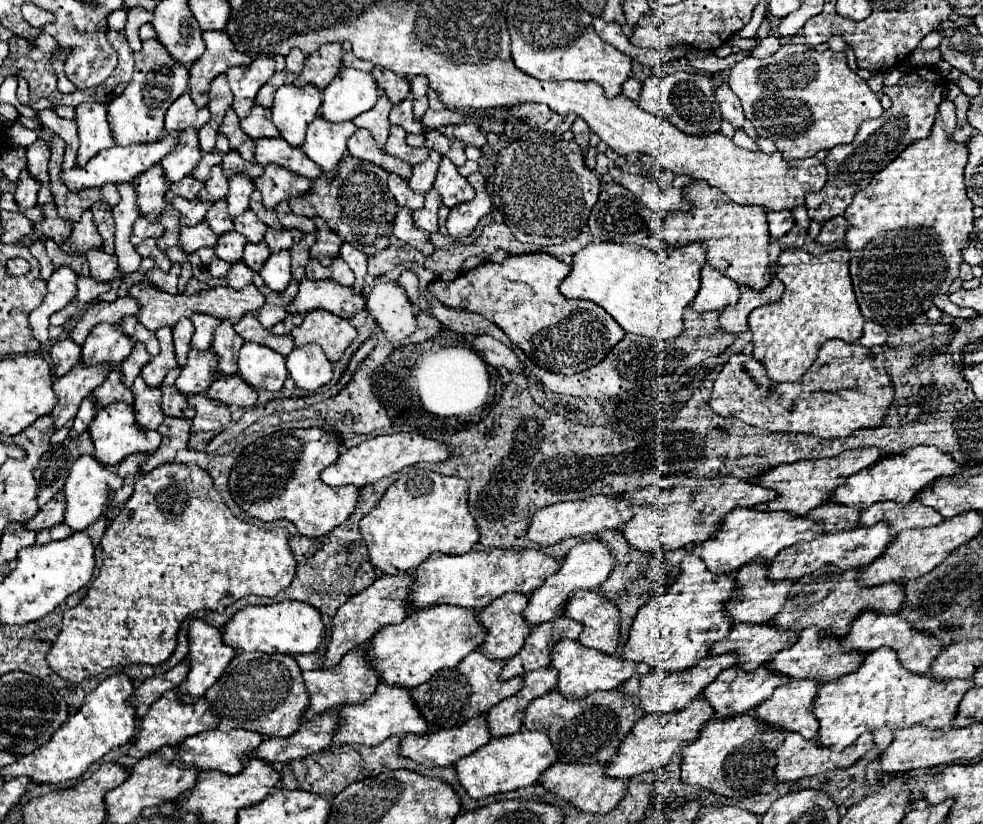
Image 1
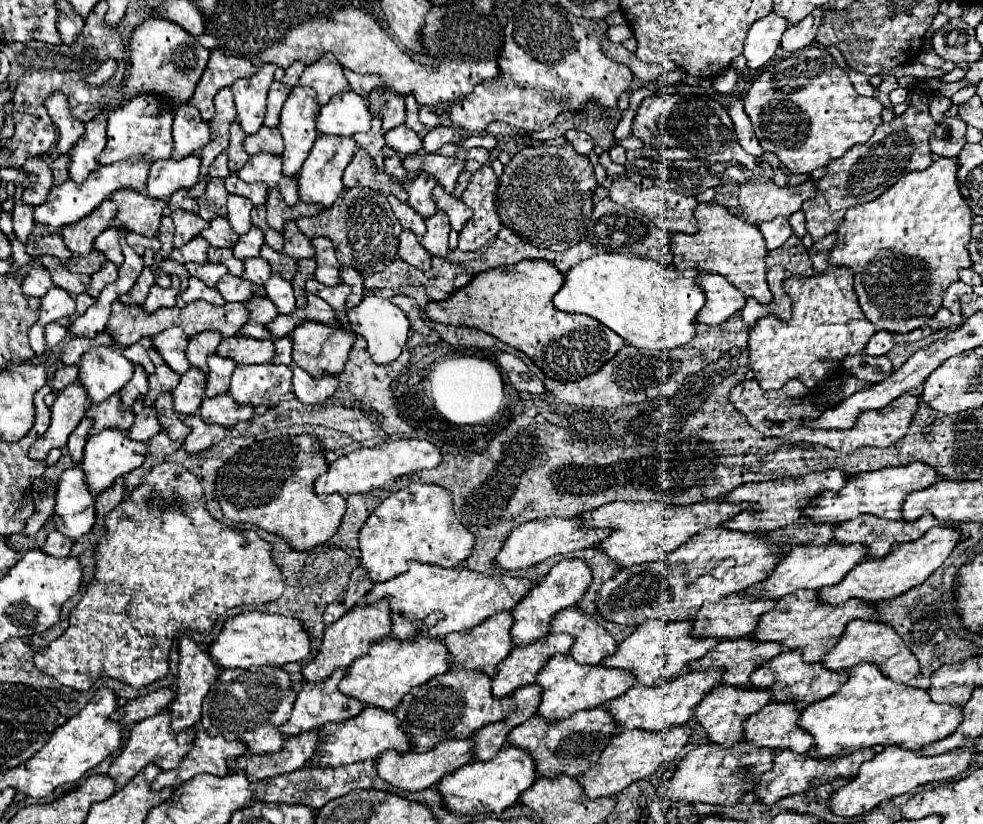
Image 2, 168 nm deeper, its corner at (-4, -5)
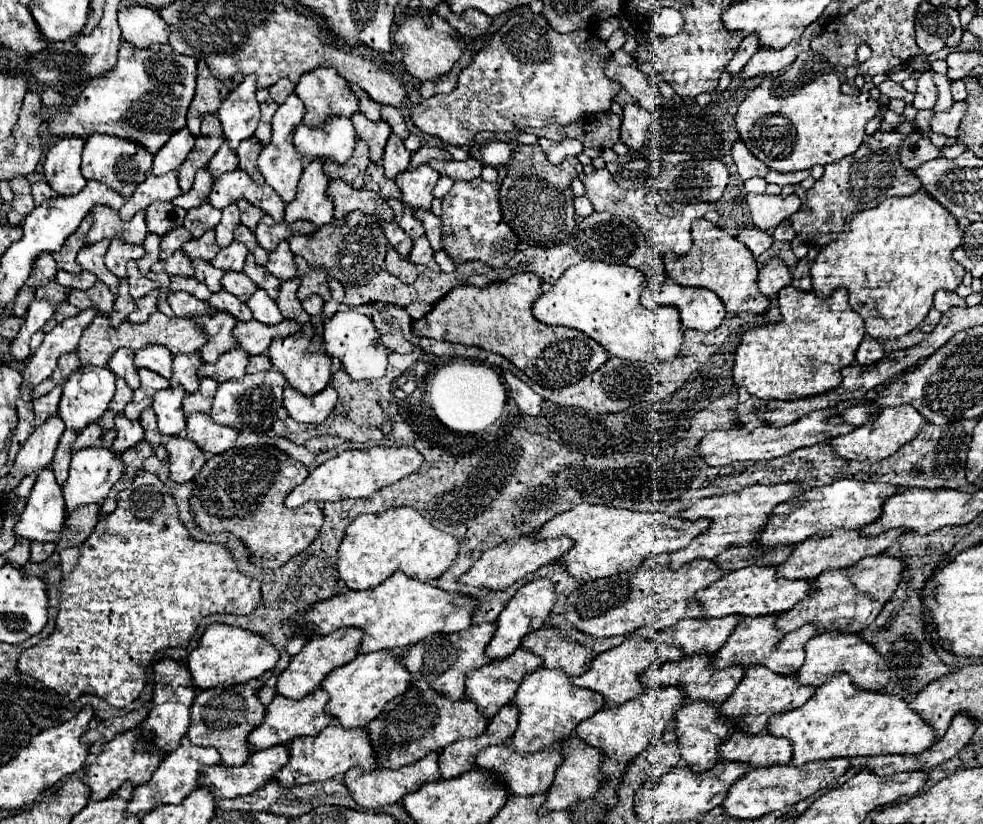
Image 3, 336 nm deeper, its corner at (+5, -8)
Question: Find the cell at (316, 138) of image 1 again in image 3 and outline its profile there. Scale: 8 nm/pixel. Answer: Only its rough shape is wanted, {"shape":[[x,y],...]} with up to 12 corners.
{"shape":[[313,159],[285,207],[285,221],[333,221],[329,177]]}

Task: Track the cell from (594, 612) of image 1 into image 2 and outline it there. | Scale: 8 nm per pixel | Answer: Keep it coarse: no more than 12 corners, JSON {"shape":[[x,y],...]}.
{"shape":[[578,608],[554,616],[550,634],[574,638],[570,656],[596,666],[616,640]]}

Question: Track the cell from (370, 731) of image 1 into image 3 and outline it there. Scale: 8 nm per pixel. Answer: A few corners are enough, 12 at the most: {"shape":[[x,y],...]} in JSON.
{"shape":[[337,721],[297,737],[275,777],[283,787],[375,769],[365,727]]}

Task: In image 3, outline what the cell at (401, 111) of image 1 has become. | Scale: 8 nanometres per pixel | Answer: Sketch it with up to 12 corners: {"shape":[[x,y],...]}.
{"shape":[[391,133],[383,155],[385,175],[393,179],[409,167],[411,153]]}

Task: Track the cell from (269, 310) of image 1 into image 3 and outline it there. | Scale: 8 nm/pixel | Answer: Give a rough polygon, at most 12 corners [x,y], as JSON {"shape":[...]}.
{"shape":[[225,311],[201,315],[209,343],[201,359],[215,363],[219,355],[237,347],[233,327],[239,323]]}

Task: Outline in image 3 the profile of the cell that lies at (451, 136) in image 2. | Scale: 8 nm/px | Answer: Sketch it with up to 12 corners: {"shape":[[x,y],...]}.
{"shape":[[419,147],[411,155],[411,167],[429,163],[429,159],[451,159],[447,149]]}

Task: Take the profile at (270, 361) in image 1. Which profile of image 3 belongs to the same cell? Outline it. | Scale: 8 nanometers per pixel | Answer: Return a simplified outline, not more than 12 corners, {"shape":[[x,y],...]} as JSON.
{"shape":[[275,369],[217,387],[219,425],[263,433],[283,405]]}

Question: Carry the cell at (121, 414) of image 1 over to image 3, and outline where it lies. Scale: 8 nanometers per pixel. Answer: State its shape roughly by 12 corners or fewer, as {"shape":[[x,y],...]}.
{"shape":[[105,447],[75,451],[63,485],[67,511],[103,503],[125,471]]}

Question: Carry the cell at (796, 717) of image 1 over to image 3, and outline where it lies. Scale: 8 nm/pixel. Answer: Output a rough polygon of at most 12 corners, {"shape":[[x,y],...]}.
{"shape":[[737,729],[721,743],[725,761],[787,765],[793,745]]}

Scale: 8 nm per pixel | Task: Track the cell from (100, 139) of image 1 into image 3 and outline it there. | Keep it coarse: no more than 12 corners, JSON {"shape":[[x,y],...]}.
{"shape":[[63,137],[43,171],[59,195],[75,195],[87,179],[79,169],[85,139]]}

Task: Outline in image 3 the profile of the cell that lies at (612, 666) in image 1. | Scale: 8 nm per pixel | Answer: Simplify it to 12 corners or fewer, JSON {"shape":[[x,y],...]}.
{"shape":[[541,667],[511,703],[517,753],[569,737],[605,707],[597,691]]}

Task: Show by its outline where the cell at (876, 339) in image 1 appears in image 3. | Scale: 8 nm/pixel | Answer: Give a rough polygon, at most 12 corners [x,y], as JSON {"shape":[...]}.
{"shape":[[865,335],[855,357],[859,365],[871,365],[885,357],[883,345]]}

